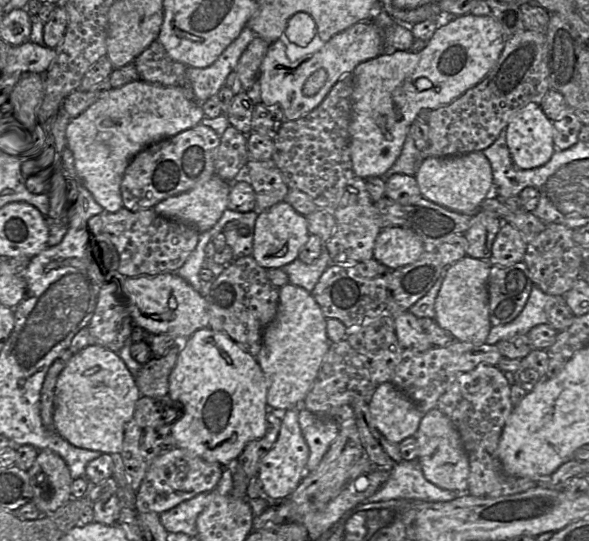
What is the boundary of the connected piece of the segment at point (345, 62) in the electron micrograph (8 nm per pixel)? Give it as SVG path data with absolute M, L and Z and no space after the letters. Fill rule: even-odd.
M370 20L352 25L327 42L322 41L316 33L312 41L304 47L291 43L283 34L269 46L261 63L258 74L260 101L267 106L279 105L286 120L297 120L314 110L341 77L353 73L359 63L383 54L384 48L382 31ZM320 69L327 73L325 83L314 95L304 95L306 80L314 71Z

